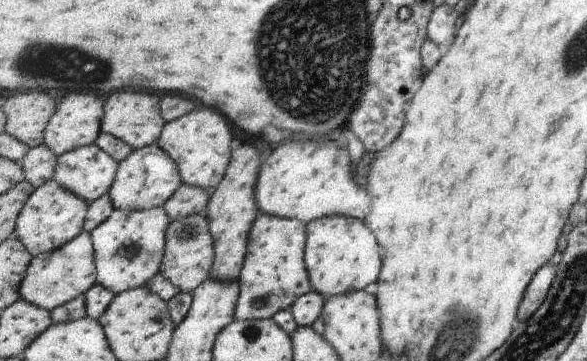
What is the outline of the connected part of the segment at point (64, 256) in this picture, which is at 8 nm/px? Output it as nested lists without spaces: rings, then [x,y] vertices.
[[[84,231],[71,243],[56,251],[33,257],[21,287],[21,299],[52,312],[86,295],[96,284],[97,270],[93,238],[90,232]]]

